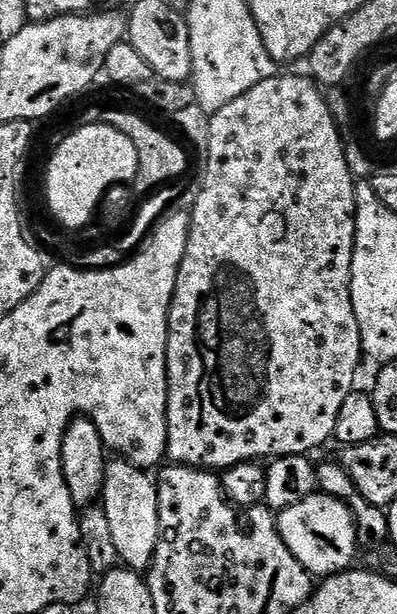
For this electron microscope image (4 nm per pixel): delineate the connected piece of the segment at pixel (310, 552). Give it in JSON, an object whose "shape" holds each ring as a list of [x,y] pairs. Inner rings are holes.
{"shape":[[[323,494],[302,498],[302,502],[297,502],[295,506],[279,512],[276,516],[276,525],[282,542],[286,542],[286,550],[290,550],[290,554],[294,554],[294,558],[298,558],[298,562],[302,562],[302,566],[313,577],[334,576],[337,572],[347,572],[353,567],[352,559],[356,556],[356,548],[358,549],[356,519],[353,518],[347,504],[342,503],[338,498]]]}

